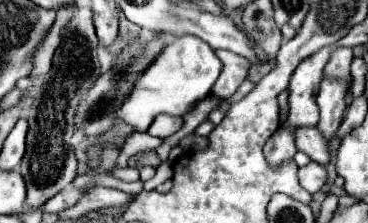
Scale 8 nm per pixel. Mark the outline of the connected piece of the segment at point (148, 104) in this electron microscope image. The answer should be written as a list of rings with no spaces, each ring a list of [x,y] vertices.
[[[195,35],[175,37],[171,43],[163,47],[163,51],[155,57],[155,61],[137,77],[131,93],[117,107],[115,115],[125,123],[133,125],[137,131],[147,131],[151,121],[161,113],[185,115],[195,107],[197,101],[205,99],[211,93],[211,87],[215,85],[221,69],[223,69],[221,59],[199,37]]]

